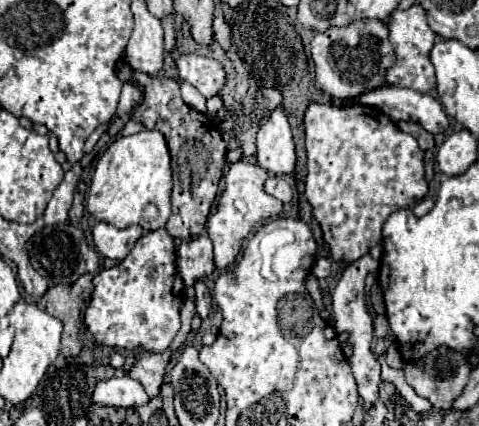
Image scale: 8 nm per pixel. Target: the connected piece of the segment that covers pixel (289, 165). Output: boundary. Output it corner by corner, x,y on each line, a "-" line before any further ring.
277,109
257,135
257,163
273,175
289,175
295,169
295,161
289,121
285,113

